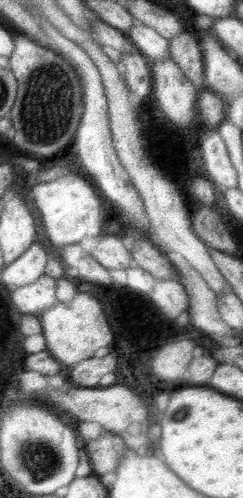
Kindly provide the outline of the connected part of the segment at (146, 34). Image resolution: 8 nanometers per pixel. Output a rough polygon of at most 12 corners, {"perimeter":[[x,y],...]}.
{"perimeter":[[134,24],[126,36],[148,60],[164,60],[168,40],[154,28]]}

